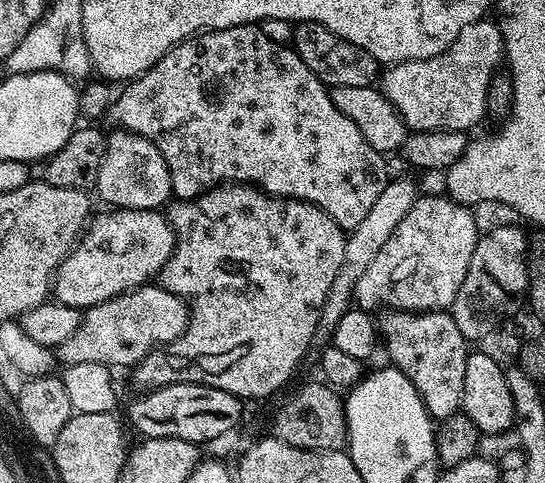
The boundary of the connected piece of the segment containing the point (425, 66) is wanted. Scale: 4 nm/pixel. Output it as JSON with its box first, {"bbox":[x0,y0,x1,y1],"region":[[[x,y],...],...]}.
{"bbox":[381,18,504,132],"region":[[[484,18],[465,26],[465,30],[461,30],[441,54],[390,65],[382,73],[381,90],[389,102],[393,102],[411,132],[467,132],[487,116],[485,94],[491,76],[500,67],[504,56],[503,35],[498,23]]]}

